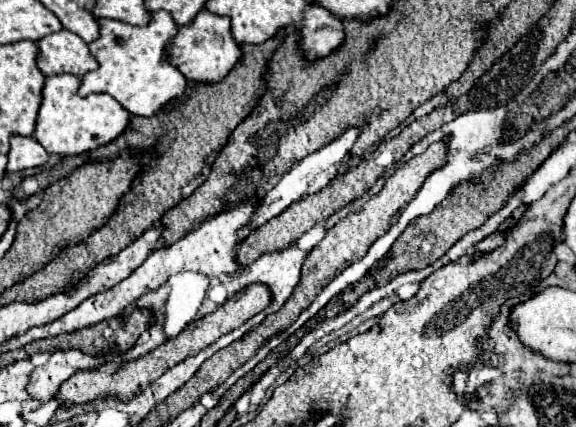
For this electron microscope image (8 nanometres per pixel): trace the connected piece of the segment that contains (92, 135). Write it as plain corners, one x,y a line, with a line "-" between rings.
72,74
48,76
44,82
34,138
44,146
48,154
72,156
72,154
96,150
98,146
112,142
128,126
130,114
112,96
90,94
86,98
80,98
76,94
78,86
80,86
80,78

